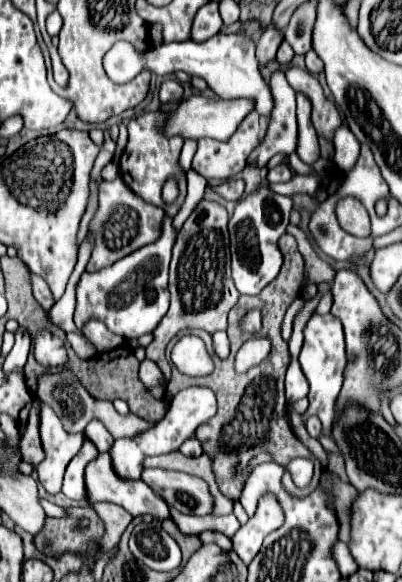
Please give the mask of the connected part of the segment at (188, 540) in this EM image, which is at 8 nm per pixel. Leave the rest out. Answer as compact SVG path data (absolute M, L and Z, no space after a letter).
M170 523L170 535L178 541L178 545L180 545L180 549L182 549L182 555L184 555L184 557L190 557L190 555L192 555L192 551L196 551L196 547L200 547L200 545L202 545L202 543L198 541L198 537L196 537L196 535L182 535L174 523Z

